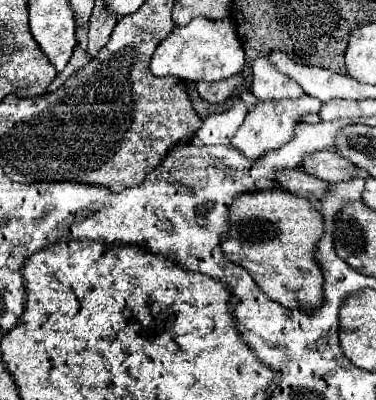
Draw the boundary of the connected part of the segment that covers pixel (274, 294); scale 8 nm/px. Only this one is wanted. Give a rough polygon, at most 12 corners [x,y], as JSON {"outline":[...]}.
{"outline":[[243,193],[221,245],[269,299],[323,305],[315,203]]}

